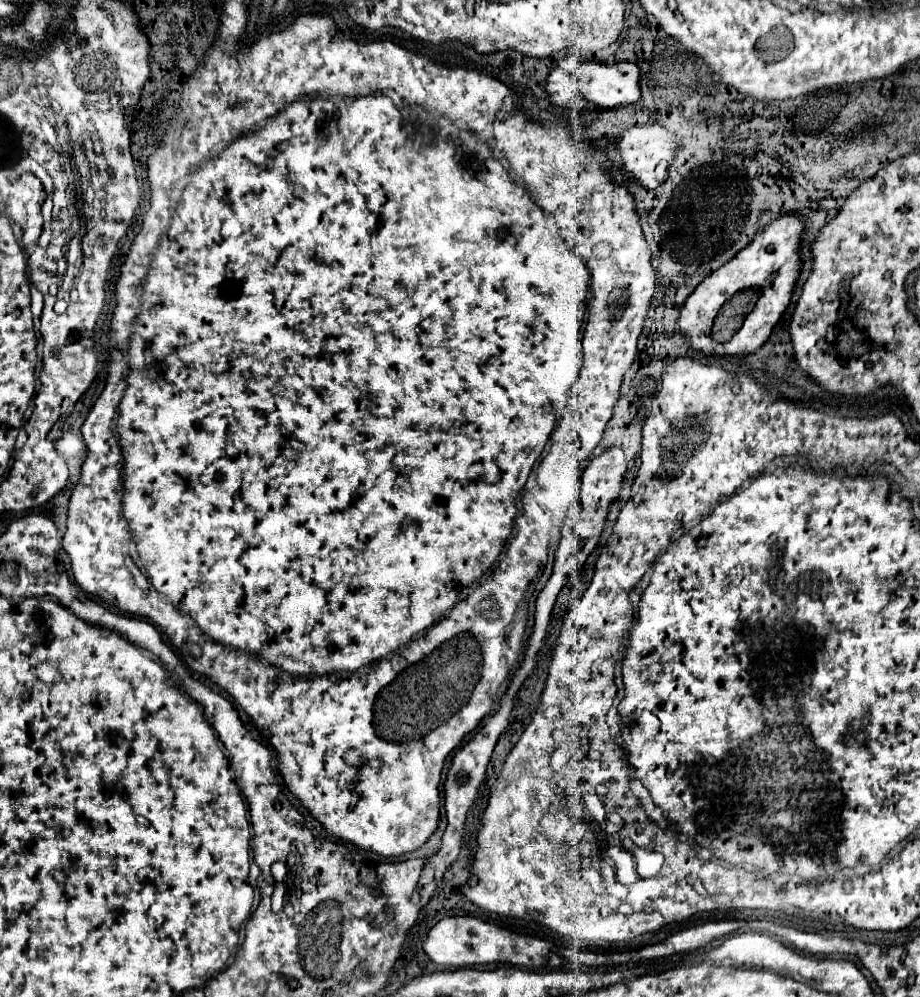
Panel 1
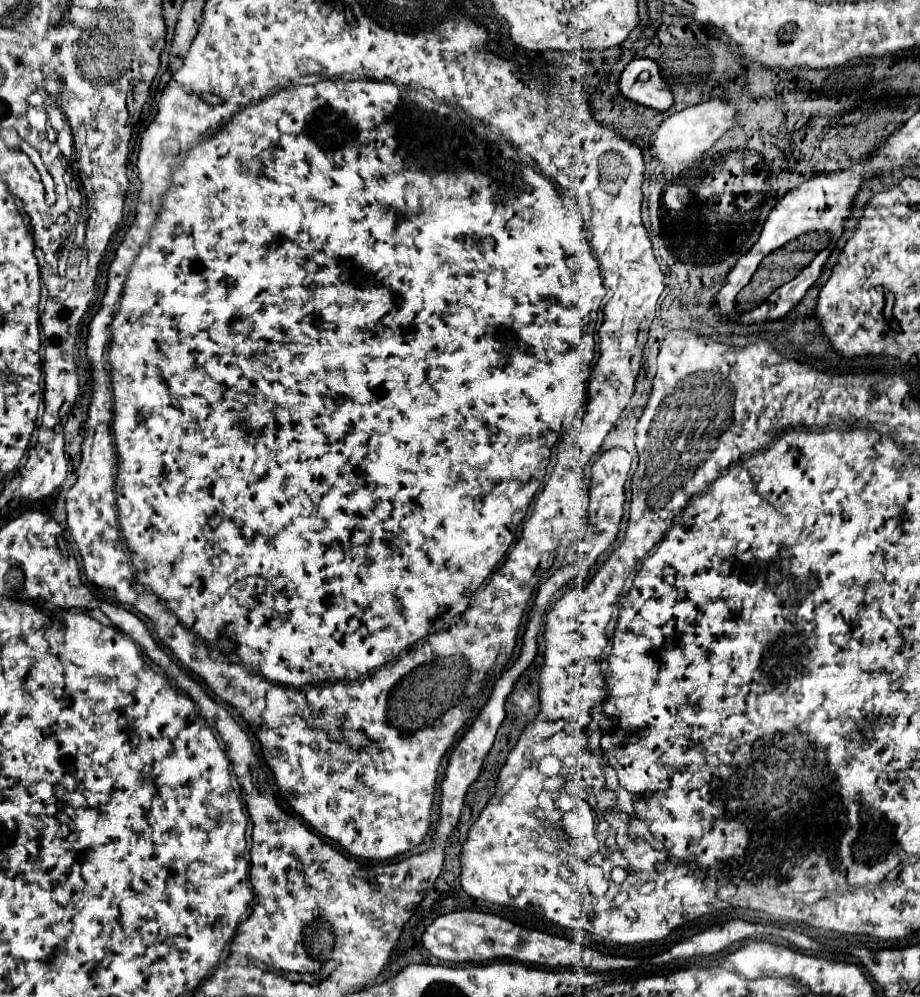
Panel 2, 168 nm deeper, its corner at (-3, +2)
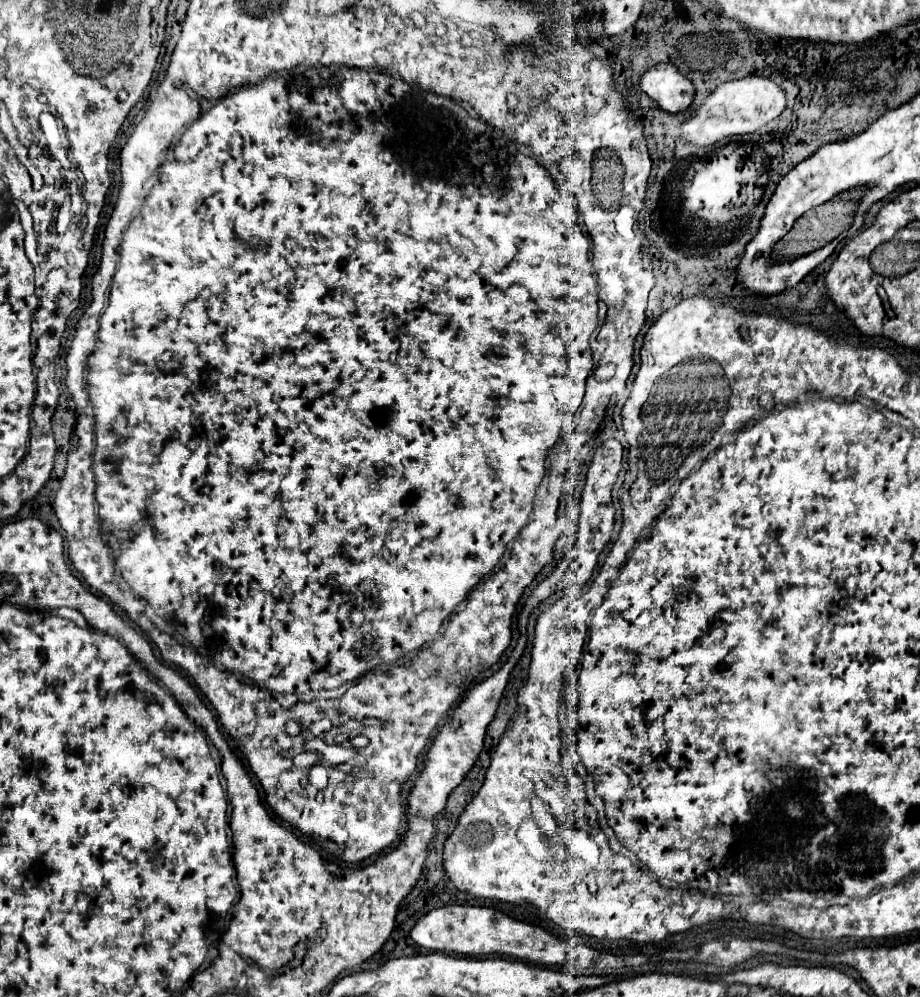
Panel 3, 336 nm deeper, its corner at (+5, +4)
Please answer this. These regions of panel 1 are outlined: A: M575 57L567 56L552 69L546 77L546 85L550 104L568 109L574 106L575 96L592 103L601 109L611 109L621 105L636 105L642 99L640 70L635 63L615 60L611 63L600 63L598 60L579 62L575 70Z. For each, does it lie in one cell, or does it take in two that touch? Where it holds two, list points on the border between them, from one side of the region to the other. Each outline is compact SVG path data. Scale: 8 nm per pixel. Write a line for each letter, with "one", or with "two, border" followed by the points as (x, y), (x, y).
A: one

